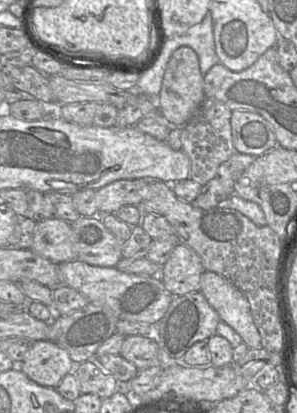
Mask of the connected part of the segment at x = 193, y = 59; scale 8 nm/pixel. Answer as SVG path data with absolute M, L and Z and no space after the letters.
M181 46L173 52L166 65L160 93L156 97L159 112L172 127L183 127L205 99L203 77L198 56L192 48Z

